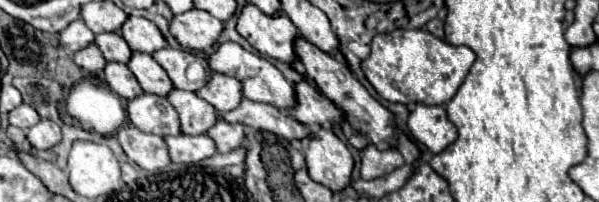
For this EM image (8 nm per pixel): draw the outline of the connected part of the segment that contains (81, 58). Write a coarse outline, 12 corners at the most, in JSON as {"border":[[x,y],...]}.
{"border":[[96,44],[74,52],[82,70],[102,74],[104,56]]}

